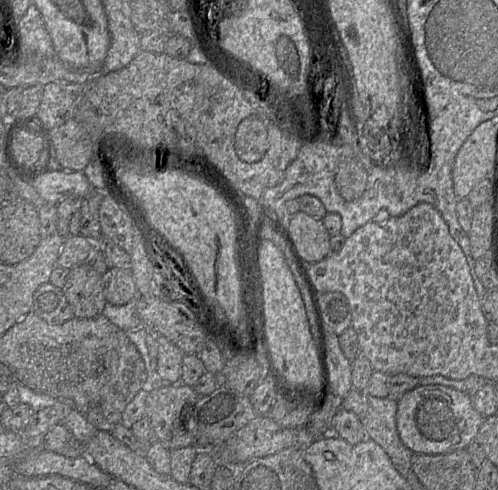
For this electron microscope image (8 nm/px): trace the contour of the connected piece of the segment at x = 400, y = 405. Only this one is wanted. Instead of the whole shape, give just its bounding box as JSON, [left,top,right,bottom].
[397,385,482,455]

